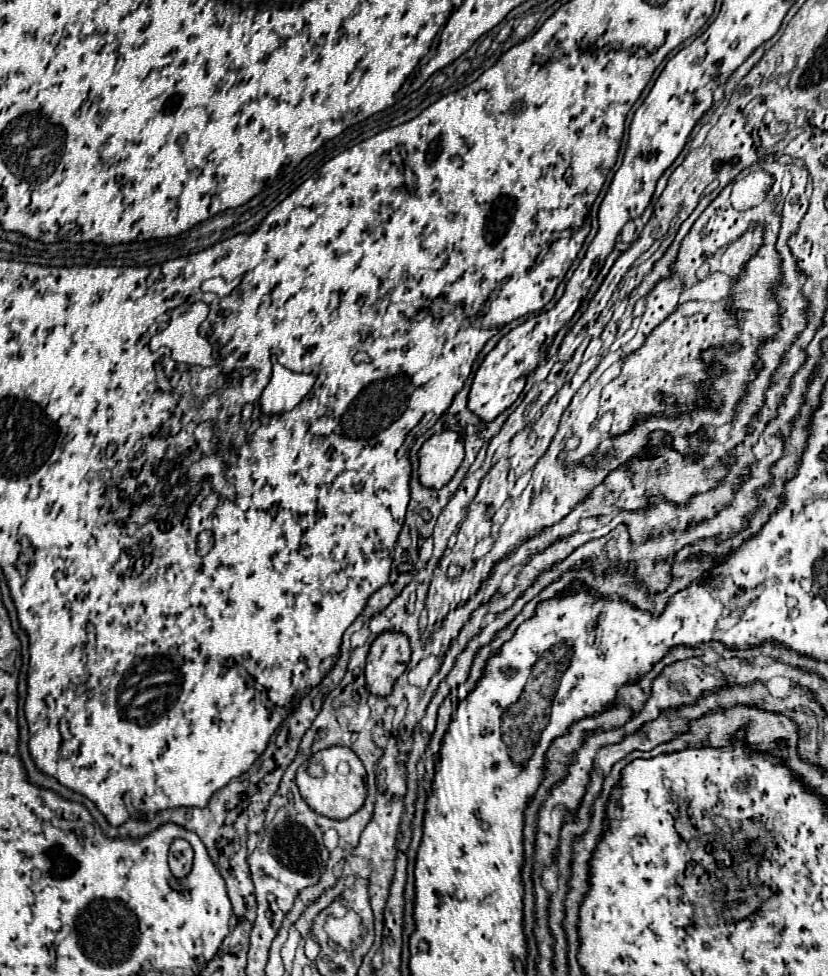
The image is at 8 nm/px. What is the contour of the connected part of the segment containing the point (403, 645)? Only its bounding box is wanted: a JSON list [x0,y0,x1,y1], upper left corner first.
[365,633,411,695]

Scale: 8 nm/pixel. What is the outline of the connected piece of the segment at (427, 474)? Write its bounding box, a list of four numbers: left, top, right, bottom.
[419,429,463,489]

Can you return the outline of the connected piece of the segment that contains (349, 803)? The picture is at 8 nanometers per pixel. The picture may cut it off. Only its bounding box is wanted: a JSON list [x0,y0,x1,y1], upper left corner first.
[297,747,365,819]

